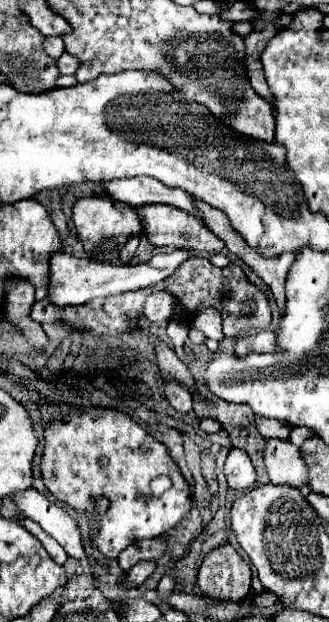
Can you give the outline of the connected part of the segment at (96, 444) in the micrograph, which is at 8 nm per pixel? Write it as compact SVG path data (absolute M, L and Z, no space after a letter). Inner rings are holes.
M86 409L82 415L70 415L66 419L58 417L46 429L46 451L42 457L42 475L48 491L58 499L68 503L72 509L82 511L86 517L92 515L92 497L104 495L110 501L106 515L100 517L100 531L94 537L96 547L108 559L116 559L122 549L132 545L140 539L154 539L166 531L170 531L178 521L182 521L190 511L190 487L180 473L180 467L170 457L168 449L158 443L152 435L148 435L140 425L136 425L128 415L116 413L110 409ZM168 475L172 487L162 495L154 495L150 483L160 477Z

